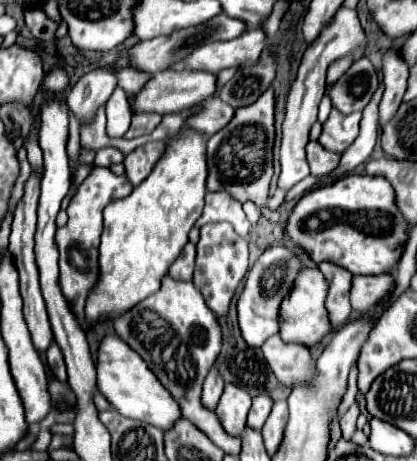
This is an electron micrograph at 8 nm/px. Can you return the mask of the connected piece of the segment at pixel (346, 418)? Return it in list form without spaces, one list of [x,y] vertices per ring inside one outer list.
[[[353,404],[345,414],[343,414],[343,418],[341,418],[341,430],[343,430],[343,438],[347,438],[347,440],[351,440],[351,436],[355,434],[355,430],[357,430],[357,426],[355,426],[355,422],[357,422],[357,416],[359,416],[359,408],[357,408],[357,404]]]

